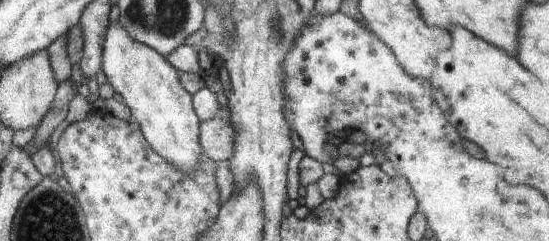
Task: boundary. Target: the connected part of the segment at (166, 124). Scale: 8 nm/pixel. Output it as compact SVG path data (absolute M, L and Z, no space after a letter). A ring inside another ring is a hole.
M119 20L111 21L107 24L105 36L103 36L103 44L101 44L101 68L108 80L108 85L112 86L115 94L119 94L123 98L123 103L127 105L131 111L132 120L139 124L140 129L144 133L144 137L148 140L149 146L167 160L171 166L175 166L179 172L193 172L204 154L199 146L200 118L197 118L195 107L192 105L192 96L183 88L179 81L177 69L156 50L133 40L125 30L123 24L119 24Z

